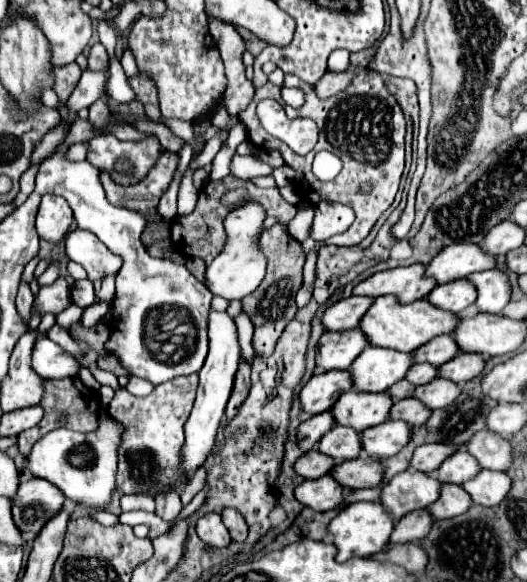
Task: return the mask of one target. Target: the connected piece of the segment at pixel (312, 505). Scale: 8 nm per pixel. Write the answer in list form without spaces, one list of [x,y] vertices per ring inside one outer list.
[[[325,475],[315,481],[299,483],[299,487],[295,489],[295,497],[299,497],[301,503],[313,511],[329,511],[341,505],[343,487],[331,475]]]

